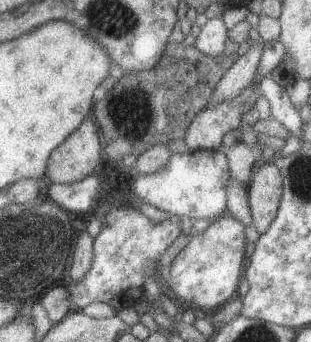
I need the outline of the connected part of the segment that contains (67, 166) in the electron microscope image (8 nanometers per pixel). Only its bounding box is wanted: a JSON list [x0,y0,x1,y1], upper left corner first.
[46,117,101,184]

